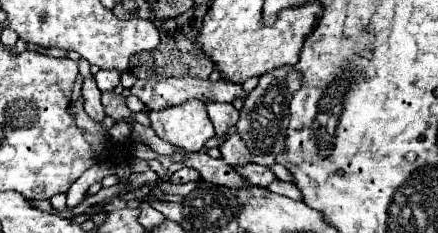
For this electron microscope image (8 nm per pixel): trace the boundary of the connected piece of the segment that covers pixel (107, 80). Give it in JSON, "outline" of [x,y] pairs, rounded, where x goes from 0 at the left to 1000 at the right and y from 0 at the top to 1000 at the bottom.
{"outline":[[[228,300],[215,335],[219,335],[219,361],[224,361],[228,395],[256,386],[274,361],[274,309],[265,309],[265,300]]]}

